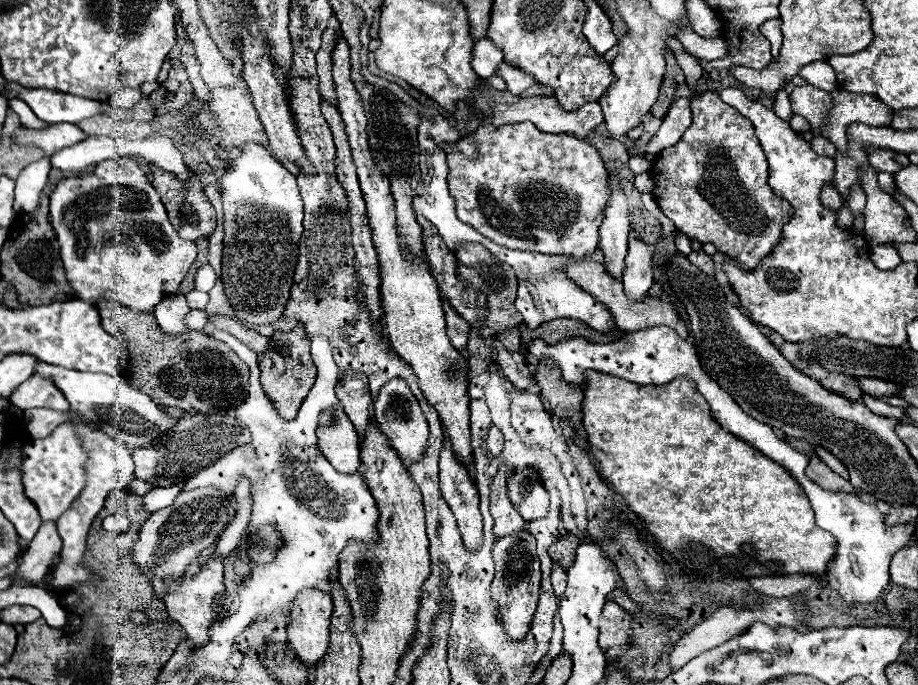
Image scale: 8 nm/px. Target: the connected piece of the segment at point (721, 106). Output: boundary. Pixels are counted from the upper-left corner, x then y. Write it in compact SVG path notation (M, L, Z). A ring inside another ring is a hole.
M706 91L706 93L702 93L700 97L692 97L690 103L692 103L692 105L690 105L690 107L692 107L692 125L686 129L686 133L682 135L682 139L680 139L676 145L664 149L664 151L656 157L656 161L652 163L652 167L650 167L650 175L652 175L652 179L656 181L654 199L656 199L658 207L662 209L662 213L676 225L676 231L680 231L680 233L684 233L686 237L696 239L696 241L700 241L700 243L714 243L720 253L724 253L724 255L728 255L728 257L734 257L738 263L746 265L748 269L754 269L754 267L772 251L772 247L778 243L778 239L780 239L780 235L782 235L782 225L784 225L784 223L790 219L790 215L792 215L790 203L784 201L784 199L780 199L780 197L776 197L776 195L772 193L772 189L768 187L768 163L766 163L766 155L764 155L762 147L760 147L760 141L758 141L758 137L756 137L756 131L754 131L752 121L750 121L748 117L744 117L740 111L736 111L734 107L726 105L726 103L720 99L720 95L714 93L714 91Z

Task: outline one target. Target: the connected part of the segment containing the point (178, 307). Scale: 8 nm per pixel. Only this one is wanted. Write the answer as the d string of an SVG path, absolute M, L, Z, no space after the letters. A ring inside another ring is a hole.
M174 295L174 297L166 297L164 301L160 301L156 305L154 317L158 321L158 325L162 327L162 331L166 333L182 333L186 331L184 325L184 317L190 311L184 295Z

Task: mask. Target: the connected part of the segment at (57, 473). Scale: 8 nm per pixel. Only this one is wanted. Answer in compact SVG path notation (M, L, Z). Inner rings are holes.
M10 417L6 427L6 445L16 439L22 441L22 455L24 455L22 483L24 483L26 495L36 503L42 521L56 521L86 487L86 471L84 471L86 453L80 445L80 439L70 425L62 423L52 431L50 437L32 441L28 435L24 435L18 419Z

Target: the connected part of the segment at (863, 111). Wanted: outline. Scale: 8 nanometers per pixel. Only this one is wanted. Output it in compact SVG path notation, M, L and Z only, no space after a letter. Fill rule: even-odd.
M834 89L834 107L830 109L828 117L828 133L824 135L830 139L839 152L846 152L848 141L846 139L846 127L850 123L870 123L870 125L890 125L894 111L878 101L878 97L868 93L852 93L846 89Z

